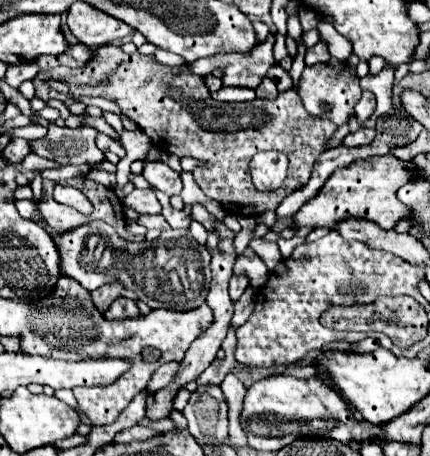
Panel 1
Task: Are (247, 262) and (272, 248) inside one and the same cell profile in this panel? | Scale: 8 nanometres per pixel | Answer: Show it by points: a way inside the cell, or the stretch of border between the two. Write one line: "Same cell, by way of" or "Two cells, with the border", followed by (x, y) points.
Two cells, with the border (249, 247), (251, 247), (251, 250), (253, 250), (253, 252), (256, 252), (263, 259), (263, 262), (265, 262), (265, 264), (271, 270)

